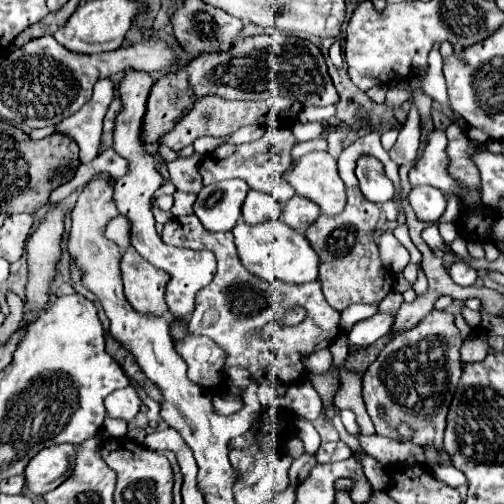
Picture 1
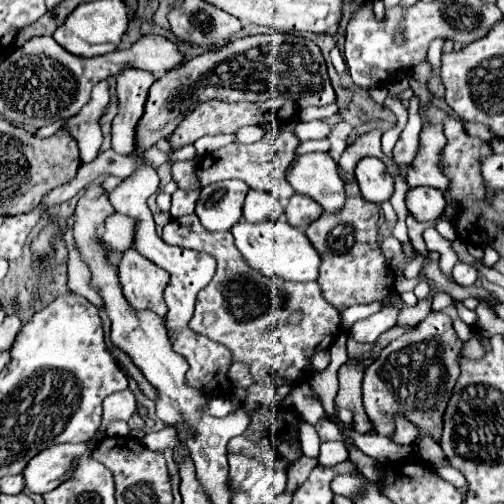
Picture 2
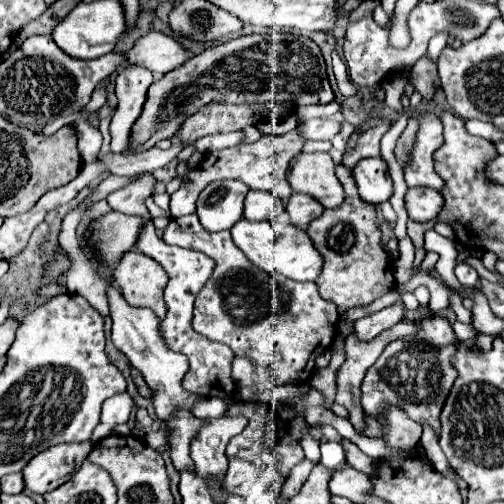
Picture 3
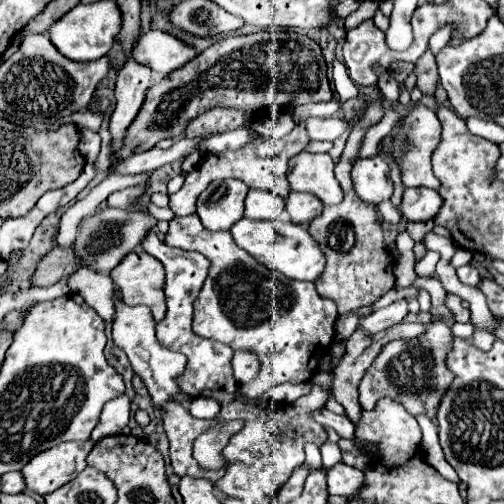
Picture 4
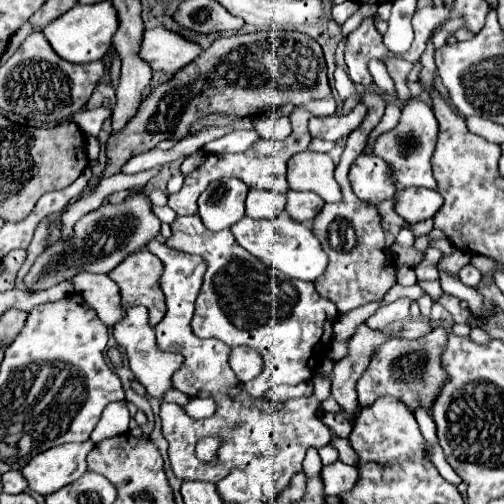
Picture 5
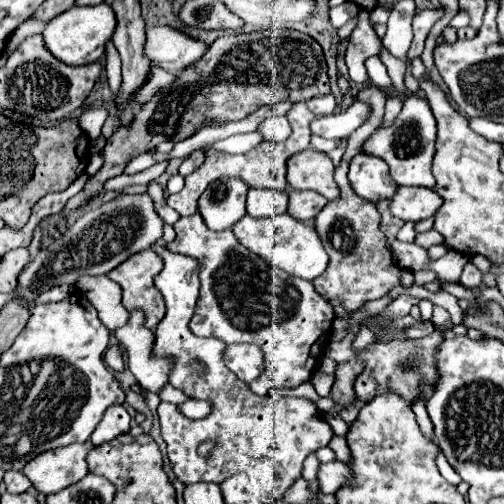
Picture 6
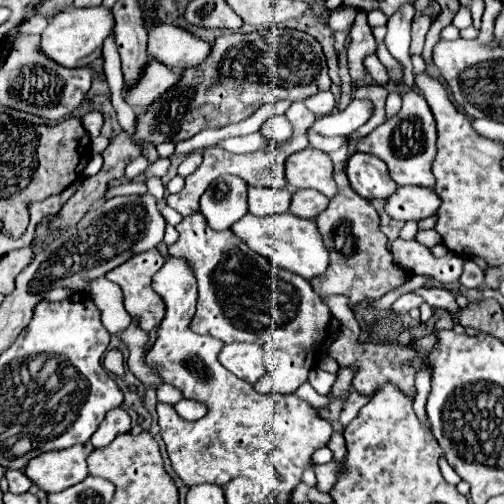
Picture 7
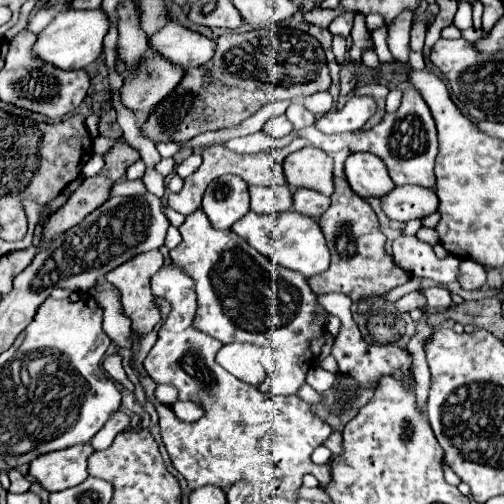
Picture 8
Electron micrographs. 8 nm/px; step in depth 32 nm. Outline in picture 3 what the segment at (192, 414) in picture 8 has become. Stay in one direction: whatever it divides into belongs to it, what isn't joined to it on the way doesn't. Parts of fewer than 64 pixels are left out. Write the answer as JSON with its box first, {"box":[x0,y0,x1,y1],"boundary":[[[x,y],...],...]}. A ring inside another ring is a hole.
{"box":[192,398,226,418],"boundary":[[[200,398],[192,406],[192,414],[196,418],[220,418],[226,410],[226,402],[220,398]]]}

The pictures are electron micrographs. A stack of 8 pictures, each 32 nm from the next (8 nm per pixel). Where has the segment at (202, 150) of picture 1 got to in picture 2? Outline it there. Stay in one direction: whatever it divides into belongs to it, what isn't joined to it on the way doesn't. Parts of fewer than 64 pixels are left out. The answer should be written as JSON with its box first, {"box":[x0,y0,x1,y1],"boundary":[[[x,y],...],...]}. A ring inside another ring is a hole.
{"box":[194,134,236,154],"boundary":[[[228,134],[228,136],[204,136],[200,140],[194,142],[194,148],[198,154],[206,154],[206,152],[214,152],[222,146],[228,146],[228,144],[234,144],[236,142],[236,134]]]}

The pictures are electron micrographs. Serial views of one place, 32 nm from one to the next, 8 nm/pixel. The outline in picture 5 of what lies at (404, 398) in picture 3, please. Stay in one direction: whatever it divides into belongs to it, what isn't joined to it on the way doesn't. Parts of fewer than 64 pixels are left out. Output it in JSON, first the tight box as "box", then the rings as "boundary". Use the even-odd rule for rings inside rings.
{"box":[356,326,448,410],"boundary":[[[434,326],[434,330],[418,340],[404,340],[404,338],[392,338],[376,348],[376,352],[370,356],[370,364],[366,372],[360,376],[356,390],[358,390],[358,402],[362,406],[372,404],[380,396],[394,396],[402,400],[410,410],[416,406],[428,408],[432,400],[438,396],[440,386],[446,380],[446,372],[440,366],[440,354],[446,342],[448,330],[444,326]]]}

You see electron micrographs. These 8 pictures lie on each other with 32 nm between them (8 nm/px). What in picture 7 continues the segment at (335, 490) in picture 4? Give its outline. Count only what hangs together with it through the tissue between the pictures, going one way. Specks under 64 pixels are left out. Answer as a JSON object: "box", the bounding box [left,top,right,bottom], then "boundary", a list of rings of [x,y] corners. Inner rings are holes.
{"box":[314,464,336,492],"boundary":[[[336,464],[330,466],[314,466],[314,474],[320,482],[320,490],[322,492],[330,492],[332,484],[336,482]]]}

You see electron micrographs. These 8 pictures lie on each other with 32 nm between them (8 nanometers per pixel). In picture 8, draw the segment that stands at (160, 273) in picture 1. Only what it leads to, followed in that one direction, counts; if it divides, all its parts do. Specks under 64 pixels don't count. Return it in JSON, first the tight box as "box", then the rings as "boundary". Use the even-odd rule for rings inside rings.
{"box":[106,250,164,334],"boundary":[[[150,250],[150,252],[144,252],[132,260],[124,262],[122,266],[108,272],[108,276],[106,276],[106,280],[118,290],[120,302],[122,302],[122,312],[126,318],[130,318],[134,332],[148,334],[162,318],[158,308],[152,302],[152,290],[150,290],[150,278],[162,268],[162,262],[164,262],[164,258],[162,258],[160,250]]]}

